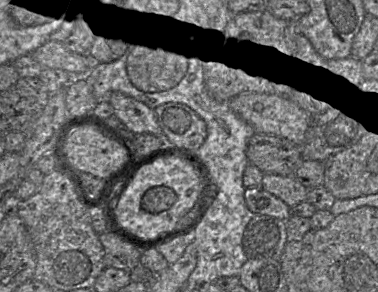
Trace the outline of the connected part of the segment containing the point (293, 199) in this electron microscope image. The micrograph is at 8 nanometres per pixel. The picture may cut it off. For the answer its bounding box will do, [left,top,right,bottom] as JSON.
[261,174,309,208]

